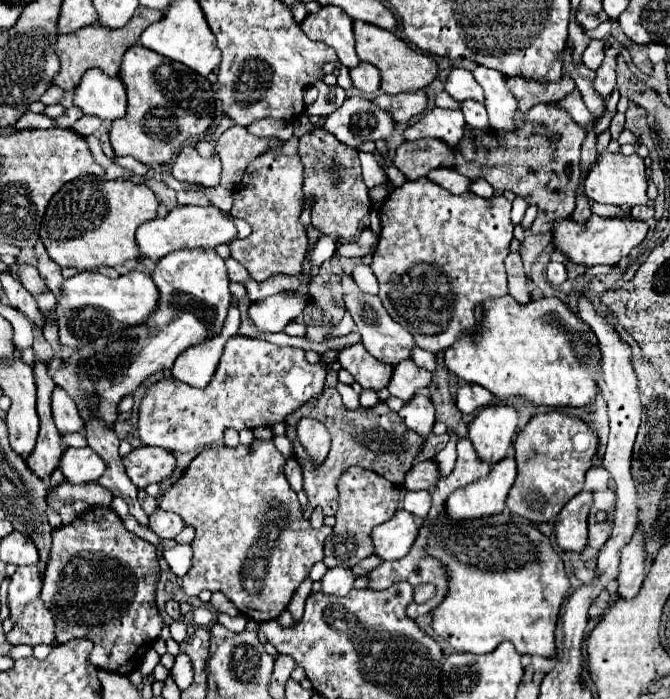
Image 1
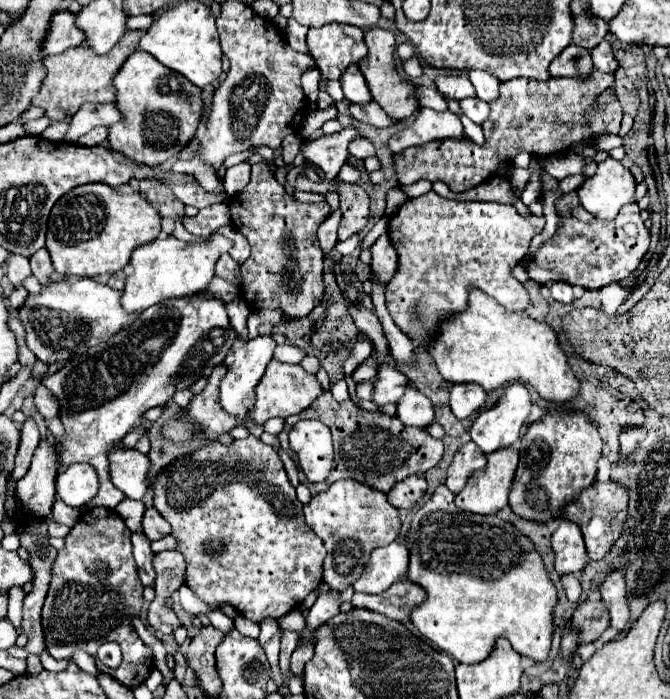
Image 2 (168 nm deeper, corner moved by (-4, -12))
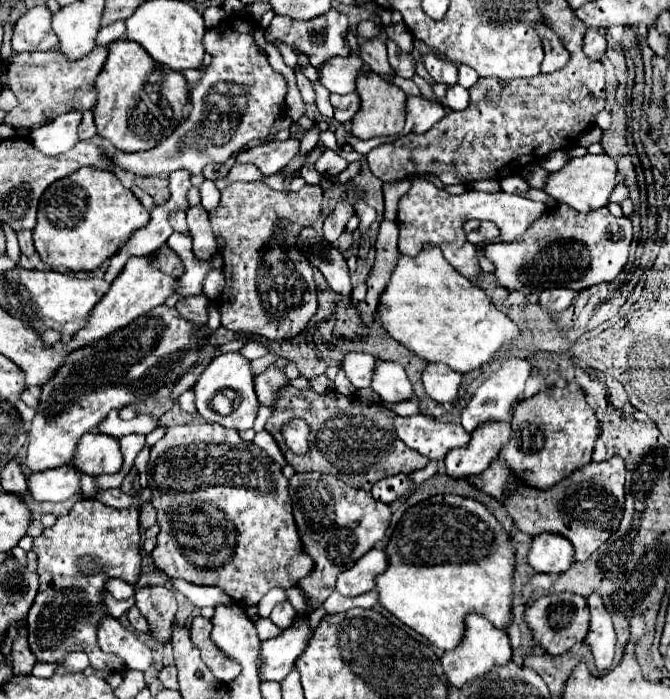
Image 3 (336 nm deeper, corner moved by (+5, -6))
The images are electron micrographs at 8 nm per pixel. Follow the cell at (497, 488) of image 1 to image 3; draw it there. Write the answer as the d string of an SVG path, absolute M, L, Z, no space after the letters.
M484 422L484 426L480 424L472 434L470 434L470 442L466 446L454 448L446 454L444 458L444 470L450 478L468 478L468 476L476 476L480 472L484 472L490 462L500 454L500 448L508 442L510 438L510 422Z

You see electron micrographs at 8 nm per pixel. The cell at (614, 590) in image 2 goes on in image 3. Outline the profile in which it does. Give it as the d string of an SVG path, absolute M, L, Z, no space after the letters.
M592 594L588 598L588 608L590 608L590 628L588 636L584 638L584 644L592 652L598 672L606 672L614 664L616 654L616 634L612 626L612 616L598 594Z

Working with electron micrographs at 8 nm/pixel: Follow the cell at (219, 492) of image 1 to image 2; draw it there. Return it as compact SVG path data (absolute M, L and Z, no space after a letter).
M249 436L247 440L235 440L231 446L223 446L221 442L209 442L207 446L203 446L201 450L197 450L191 456L179 458L173 464L169 464L163 474L159 474L155 486L155 498L153 498L153 506L157 506L157 510L161 512L161 516L171 524L171 532L177 538L179 546L177 550L185 556L187 560L187 574L185 574L185 584L195 592L197 598L201 598L205 604L231 604L233 608L237 608L237 612L245 618L249 618L251 622L261 622L265 618L283 618L287 612L295 610L305 596L315 590L319 586L319 582L323 580L323 560L325 560L325 544L321 542L321 538L305 524L303 520L303 504L297 500L295 496L295 488L289 484L283 462L279 458L279 454L263 444L259 438Z

